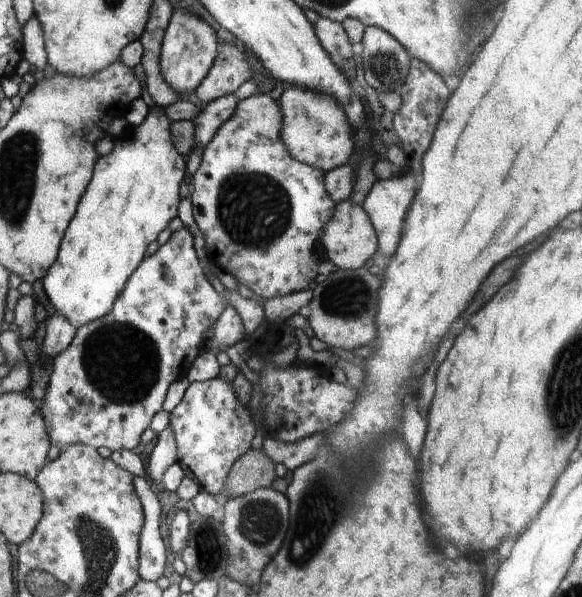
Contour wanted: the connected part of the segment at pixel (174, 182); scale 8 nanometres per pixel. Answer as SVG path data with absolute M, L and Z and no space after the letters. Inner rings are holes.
M153 106L143 123L135 127L130 140L116 140L112 152L98 157L94 165L92 180L77 204L76 216L66 228L57 259L42 278L44 290L56 313L64 315L76 328L105 317L111 311L126 281L147 257L148 245L177 216L180 184L186 176L187 160L174 148L169 131L171 122L162 107Z

